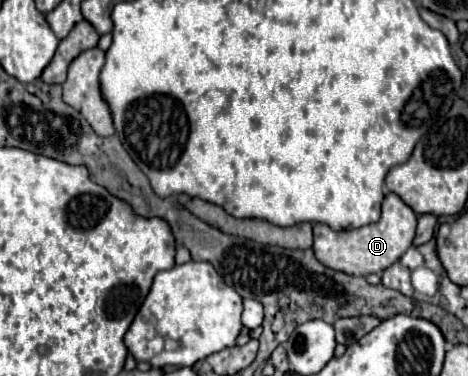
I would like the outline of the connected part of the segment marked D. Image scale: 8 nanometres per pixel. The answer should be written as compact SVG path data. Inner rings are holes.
M388 193L382 201L382 215L378 223L364 225L358 229L344 229L344 231L332 231L324 223L314 223L314 255L322 265L328 265L330 269L348 273L348 275L370 275L370 273L382 273L390 265L394 265L408 247L412 247L412 239L416 233L416 213L396 195Z

